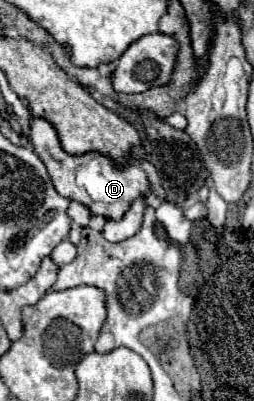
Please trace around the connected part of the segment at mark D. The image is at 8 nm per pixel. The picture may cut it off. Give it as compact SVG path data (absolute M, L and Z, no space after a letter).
M31 119L29 143L45 163L57 193L67 199L75 199L83 203L91 211L91 215L101 215L105 219L119 221L137 197L143 197L149 193L149 179L139 163L117 165L111 157L103 153L69 155L61 149L61 143L57 139L53 125L47 123L45 119Z

